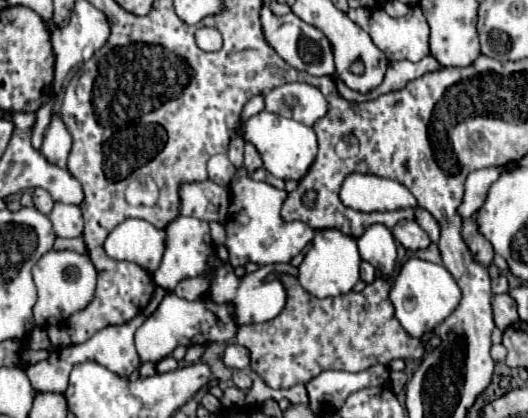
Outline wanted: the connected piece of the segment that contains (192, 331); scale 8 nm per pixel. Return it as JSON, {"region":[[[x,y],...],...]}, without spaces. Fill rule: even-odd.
{"region":[[[167,293],[155,313],[135,333],[135,345],[141,361],[157,363],[163,357],[171,355],[175,347],[183,345],[203,345],[203,343],[229,343],[235,341],[239,325],[235,323],[235,305],[233,303],[215,303],[209,297],[187,301],[179,299],[175,293]]]}

